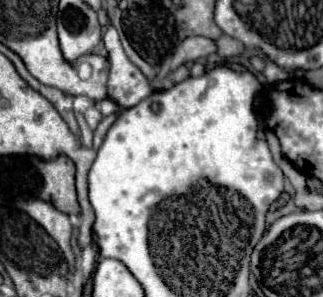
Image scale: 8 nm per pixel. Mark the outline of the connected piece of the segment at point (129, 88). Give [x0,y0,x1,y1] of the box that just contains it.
[103,27,153,109]

